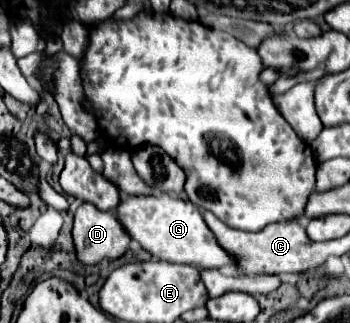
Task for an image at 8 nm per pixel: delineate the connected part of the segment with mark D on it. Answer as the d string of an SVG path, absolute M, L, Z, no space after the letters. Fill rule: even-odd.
M82 203L74 213L72 229L78 259L86 265L102 259L118 259L130 247L130 235L110 211L100 211L92 203Z

